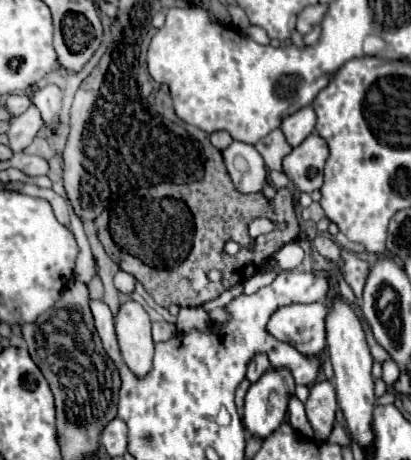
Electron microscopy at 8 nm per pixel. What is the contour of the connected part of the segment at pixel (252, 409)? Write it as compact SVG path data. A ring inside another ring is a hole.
M268 370L246 394L242 414L244 428L258 440L268 438L284 422L292 390L294 378L290 378L288 370Z

